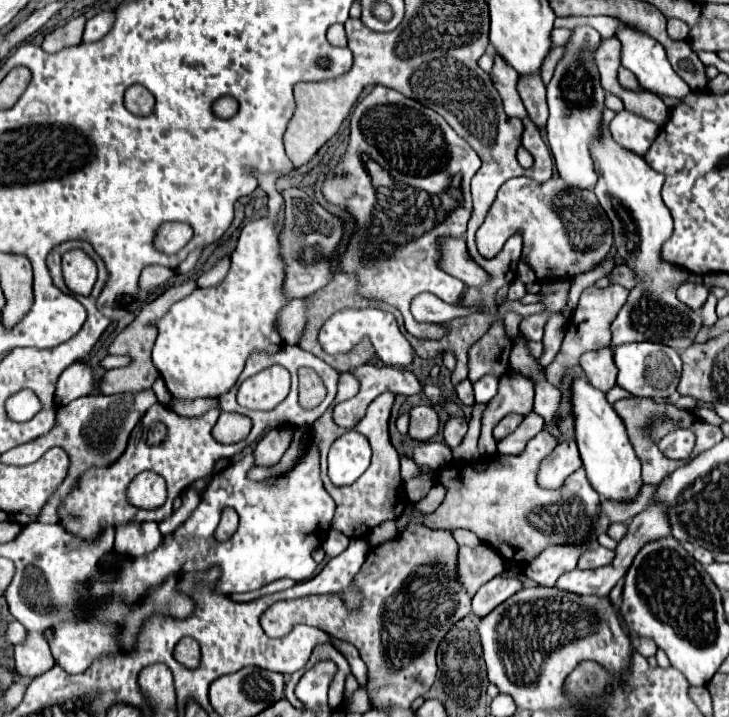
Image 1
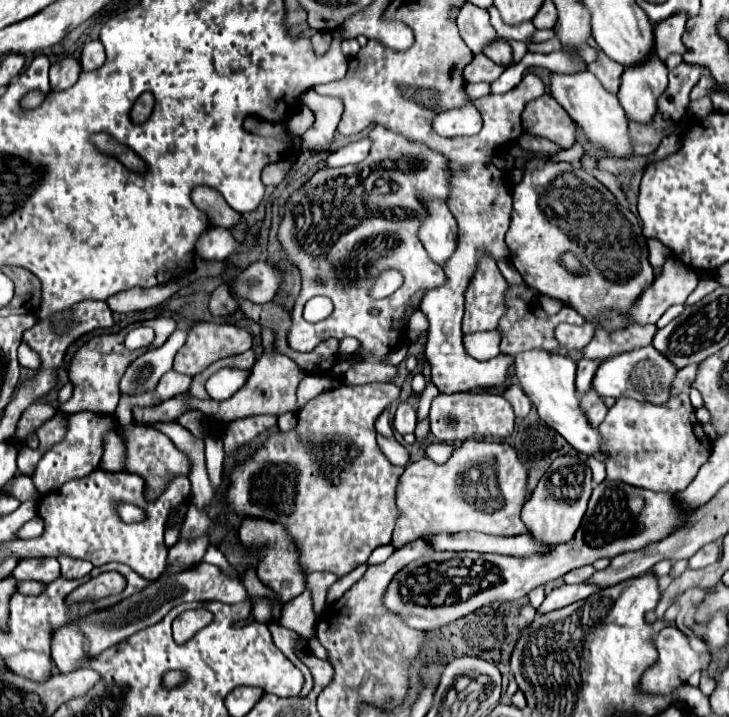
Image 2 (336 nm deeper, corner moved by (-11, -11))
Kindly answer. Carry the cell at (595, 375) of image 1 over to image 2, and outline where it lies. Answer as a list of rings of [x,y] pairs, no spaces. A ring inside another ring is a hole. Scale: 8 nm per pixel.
[[[591,387],[587,393],[581,395],[581,403],[583,403],[583,411],[587,411],[587,417],[591,419],[591,423],[595,423],[599,427],[609,411],[603,397]]]

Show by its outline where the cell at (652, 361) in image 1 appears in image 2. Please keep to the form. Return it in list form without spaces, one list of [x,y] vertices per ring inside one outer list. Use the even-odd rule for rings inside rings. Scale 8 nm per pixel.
[[[647,345],[643,349],[633,349],[633,351],[605,359],[599,365],[599,371],[595,373],[593,387],[603,397],[613,397],[613,399],[631,397],[637,401],[649,401],[649,403],[661,405],[673,397],[671,383],[675,375],[677,375],[677,367],[665,355],[661,355],[653,345]]]

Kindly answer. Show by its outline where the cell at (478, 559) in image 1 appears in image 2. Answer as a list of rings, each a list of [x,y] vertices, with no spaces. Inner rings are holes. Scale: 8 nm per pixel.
[[[605,479],[595,487],[587,515],[575,537],[557,545],[551,555],[531,555],[531,559],[513,559],[493,553],[439,553],[433,551],[423,559],[409,563],[387,589],[385,603],[391,611],[403,615],[405,623],[415,629],[439,629],[465,615],[497,601],[517,601],[531,589],[555,581],[565,573],[591,565],[601,557],[637,551],[649,543],[661,541],[687,523],[697,509],[683,507],[673,493],[657,493],[633,487],[621,481]]]

